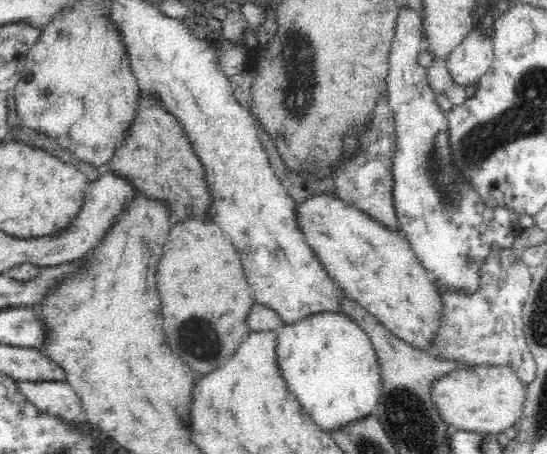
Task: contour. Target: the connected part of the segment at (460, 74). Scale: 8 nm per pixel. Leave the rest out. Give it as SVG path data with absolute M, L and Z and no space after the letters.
M475 27L444 62L452 81L458 86L465 88L477 84L492 66L493 40L490 32Z

